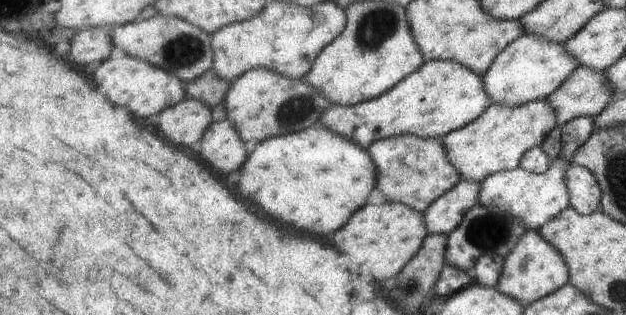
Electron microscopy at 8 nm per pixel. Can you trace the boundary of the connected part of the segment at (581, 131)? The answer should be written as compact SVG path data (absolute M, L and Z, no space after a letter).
M579 117L567 123L562 129L562 153L553 161L573 164L576 151L592 137L595 132L593 117Z

